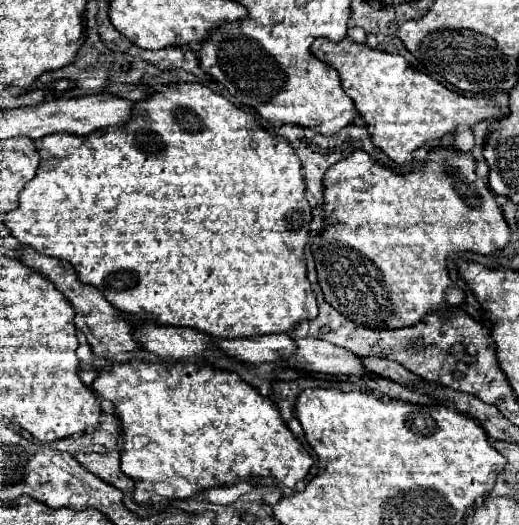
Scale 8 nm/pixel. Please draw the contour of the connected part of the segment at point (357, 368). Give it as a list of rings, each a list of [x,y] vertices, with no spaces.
[[[296,337],[296,345],[300,345],[300,349],[296,351],[296,357],[292,357],[292,359],[286,361],[288,365],[300,367],[300,369],[312,371],[312,373],[372,377],[372,373],[364,367],[364,361],[362,361],[358,355],[354,355],[352,351],[344,349],[344,347],[338,347],[338,345],[332,345],[332,343],[328,343],[328,341],[320,341],[320,339],[314,339],[314,337],[304,337],[304,339],[298,339],[298,337]]]

